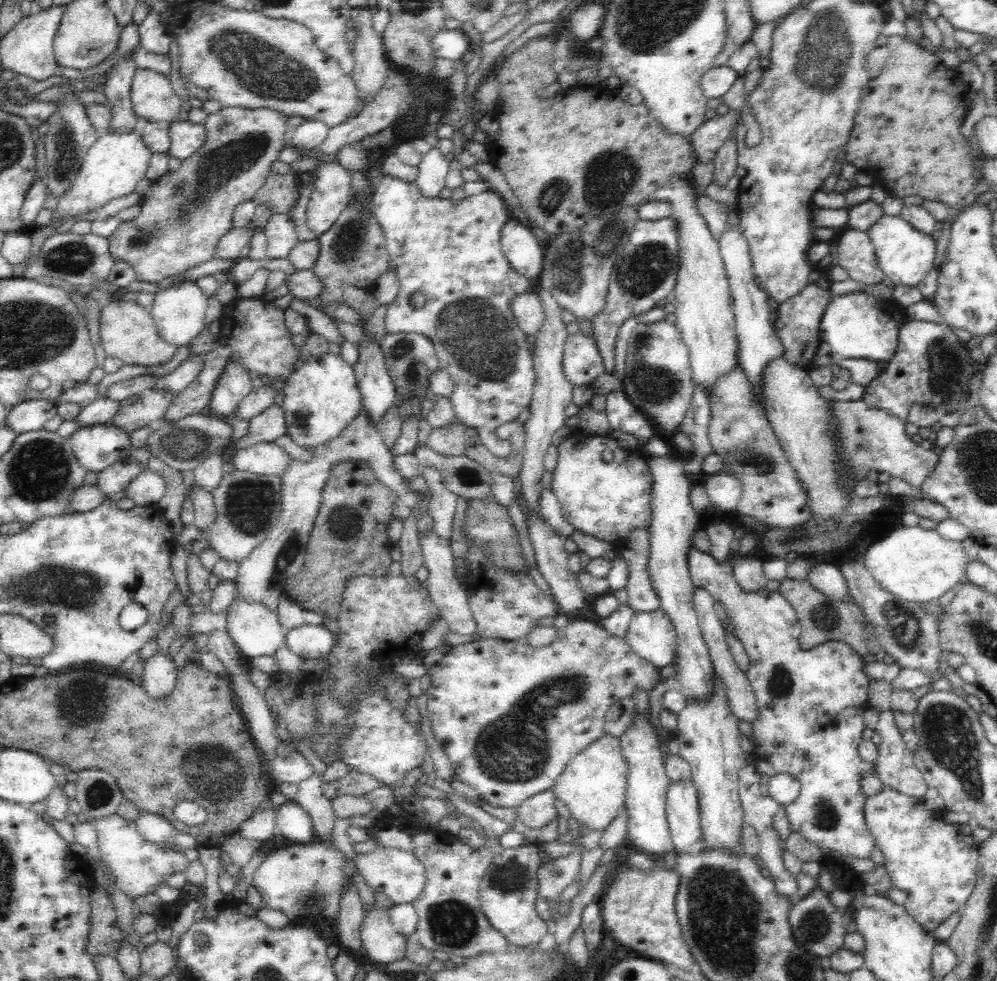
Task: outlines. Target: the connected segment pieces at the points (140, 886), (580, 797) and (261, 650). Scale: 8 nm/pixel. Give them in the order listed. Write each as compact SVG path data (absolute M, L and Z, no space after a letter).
M117 814L96 818L88 822L96 827L98 833L98 849L102 861L106 861L116 875L115 886L124 891L130 898L140 896L146 892L153 892L154 887L162 882L162 877L172 872L183 870L190 862L180 853L162 849L160 843L148 842L140 835L136 828L136 821L120 818Z
M605 732L572 758L552 789L578 822L586 823L592 830L604 830L625 807L626 784L628 761L622 753L622 739Z
M234 601L227 610L227 632L242 656L249 659L260 656L277 656L282 644L286 643L286 631L278 622L278 615L258 602Z

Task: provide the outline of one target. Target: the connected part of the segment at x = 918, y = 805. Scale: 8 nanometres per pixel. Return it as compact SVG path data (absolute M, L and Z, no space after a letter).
M884 784L878 792L867 796L863 813L867 829L875 838L875 846L884 854L885 869L893 886L908 893L906 912L931 933L953 912L960 912L977 883L979 845L974 837L961 833L957 825L938 820L934 812L925 808L924 798L918 799Z

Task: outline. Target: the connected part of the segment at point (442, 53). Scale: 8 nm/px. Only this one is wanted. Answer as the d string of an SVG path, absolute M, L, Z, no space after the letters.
M462 28L444 29L433 39L433 48L437 58L460 62L469 58L471 42Z

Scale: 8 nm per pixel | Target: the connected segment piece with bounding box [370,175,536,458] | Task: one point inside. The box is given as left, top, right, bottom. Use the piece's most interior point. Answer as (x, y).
(451, 251)

